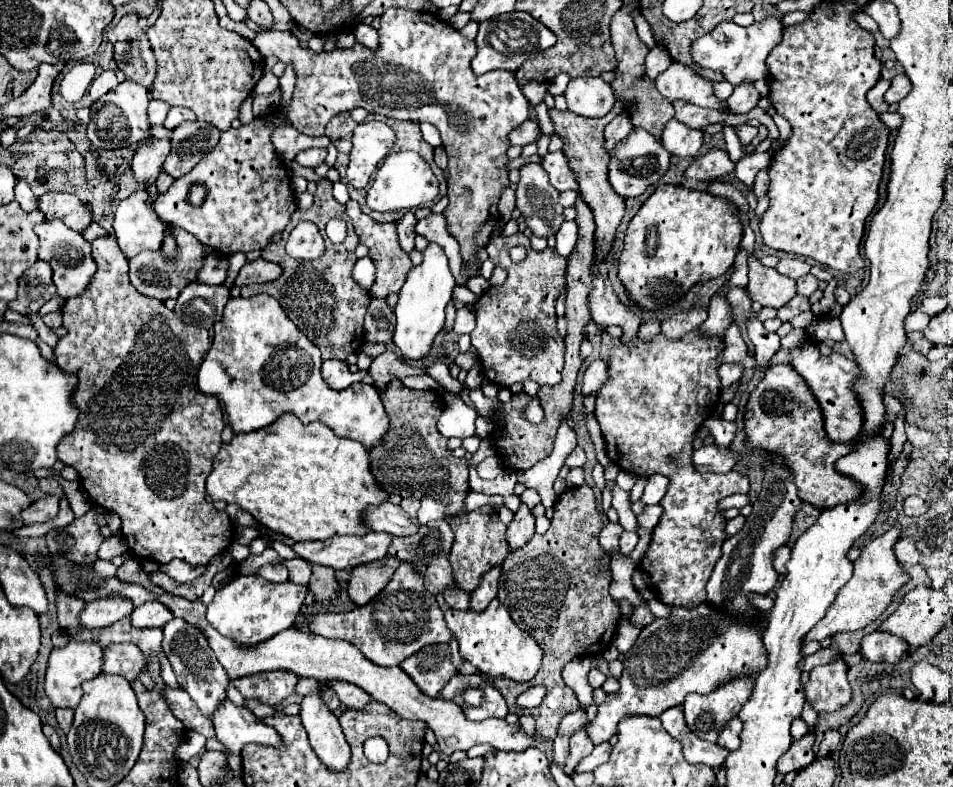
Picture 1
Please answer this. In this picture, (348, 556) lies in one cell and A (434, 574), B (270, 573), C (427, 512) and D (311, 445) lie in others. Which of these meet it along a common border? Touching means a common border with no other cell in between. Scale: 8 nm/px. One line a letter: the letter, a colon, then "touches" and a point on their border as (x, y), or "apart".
A: touches (389, 546)
B: apart
C: apart
D: touches (331, 536)

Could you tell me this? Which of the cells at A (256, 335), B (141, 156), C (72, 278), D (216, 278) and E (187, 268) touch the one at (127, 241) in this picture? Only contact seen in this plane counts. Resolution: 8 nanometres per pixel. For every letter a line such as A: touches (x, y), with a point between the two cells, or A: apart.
A: apart
B: touches (148, 197)
C: apart
D: apart
E: touches (143, 251)

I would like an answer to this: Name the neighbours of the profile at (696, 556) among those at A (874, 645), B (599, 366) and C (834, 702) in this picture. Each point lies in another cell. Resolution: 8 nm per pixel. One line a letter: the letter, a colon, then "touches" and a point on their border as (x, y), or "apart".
A: apart
B: touches (607, 378)
C: apart

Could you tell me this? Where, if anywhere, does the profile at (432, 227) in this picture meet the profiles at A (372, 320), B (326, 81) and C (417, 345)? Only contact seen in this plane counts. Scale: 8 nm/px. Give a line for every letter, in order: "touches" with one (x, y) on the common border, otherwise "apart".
A: apart
B: touches (452, 239)
C: touches (447, 260)

